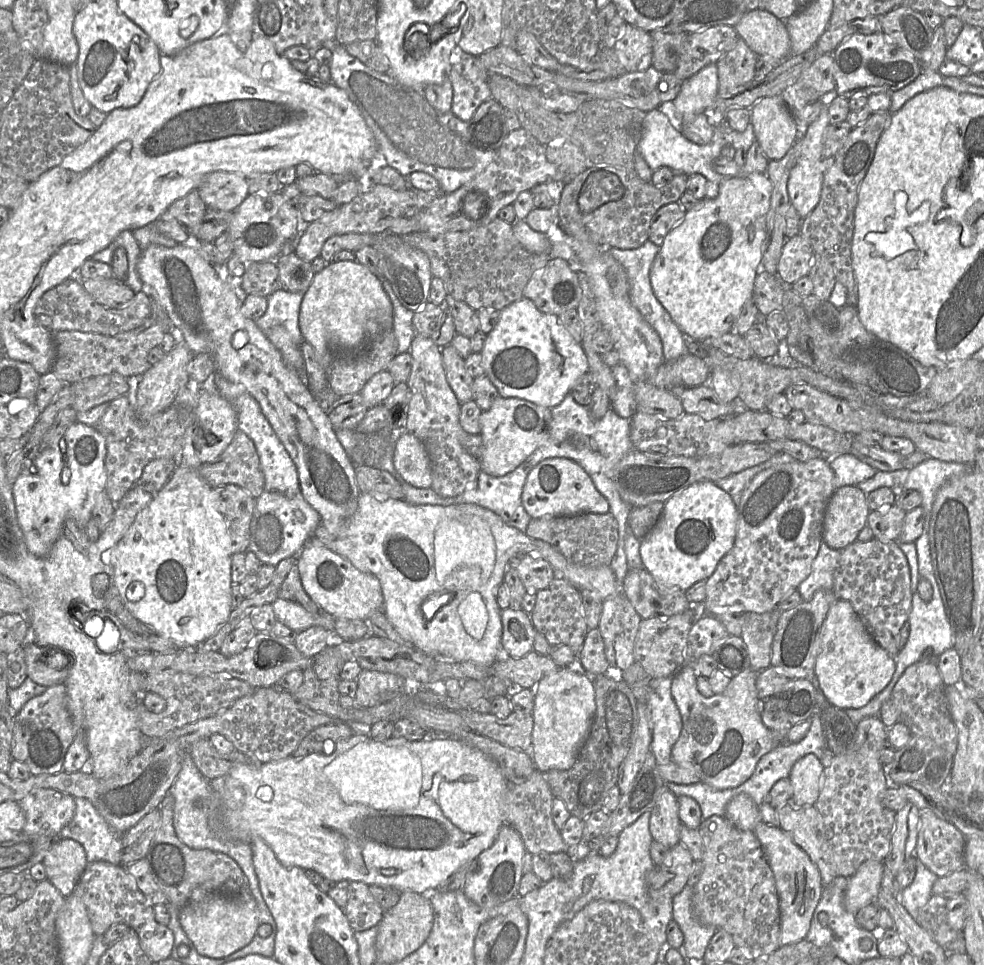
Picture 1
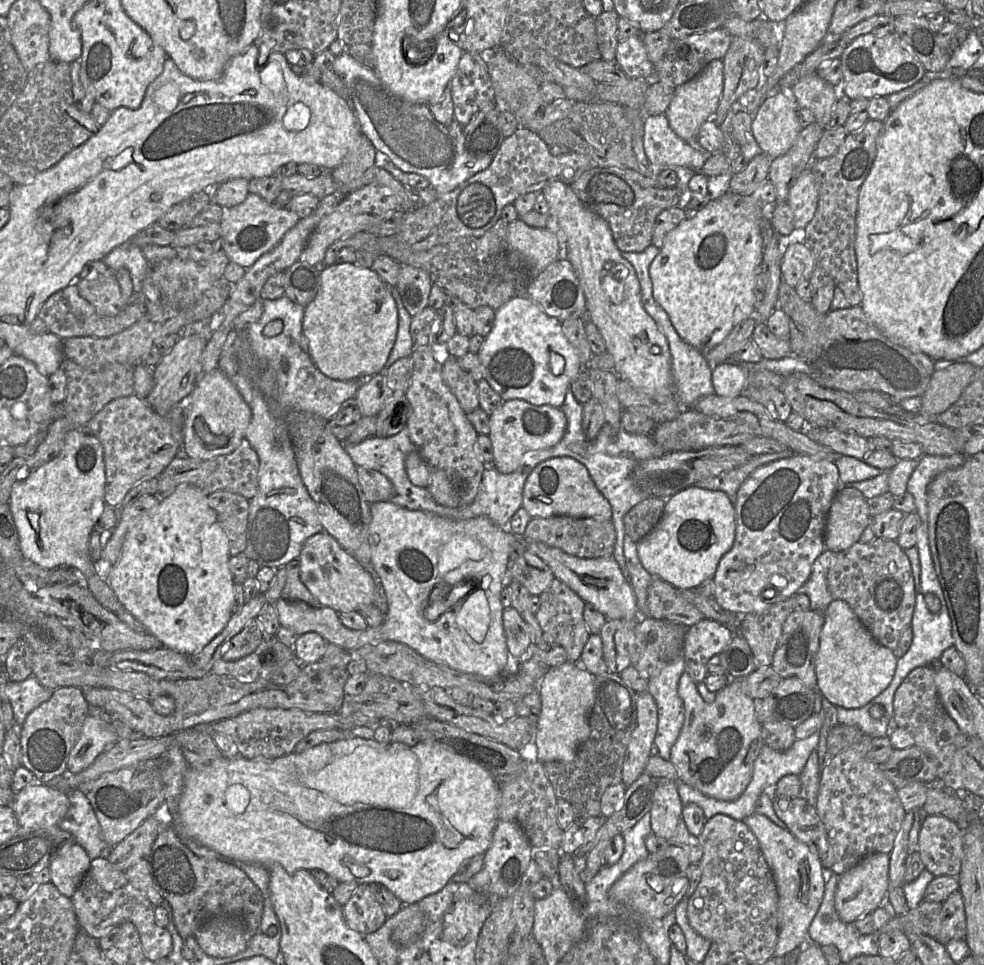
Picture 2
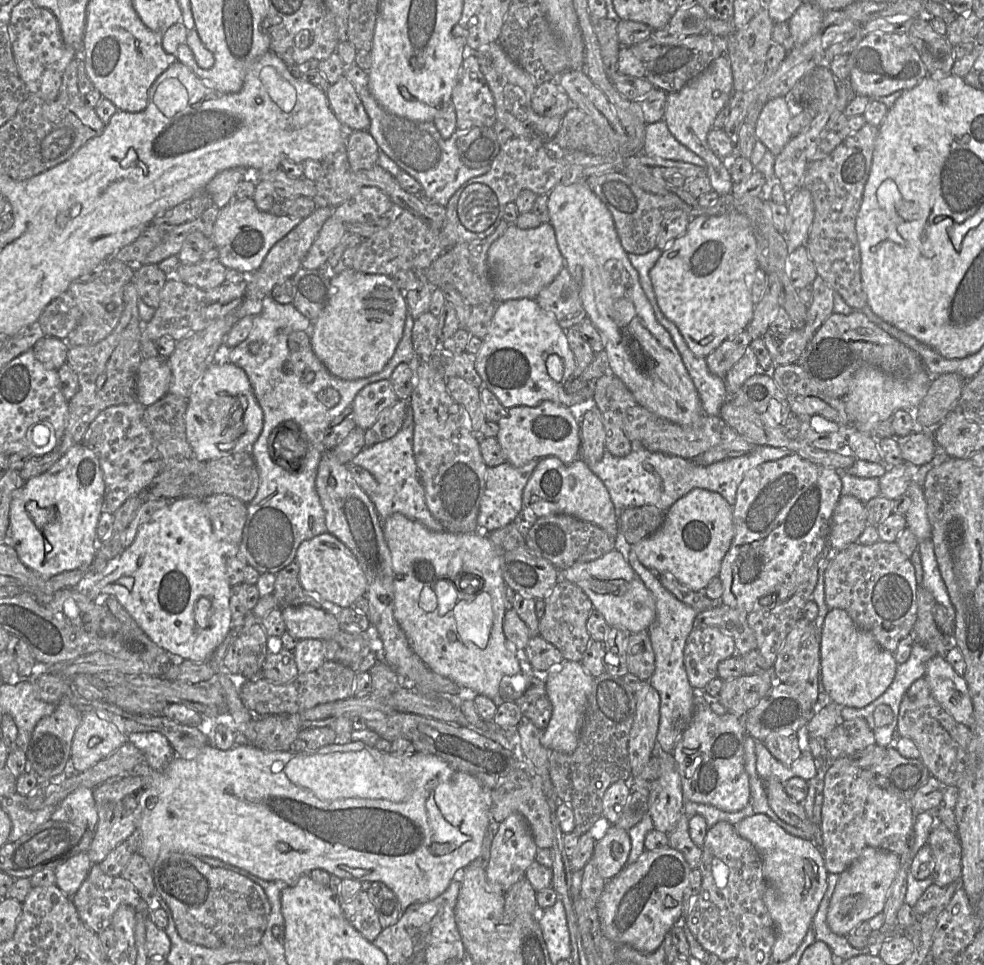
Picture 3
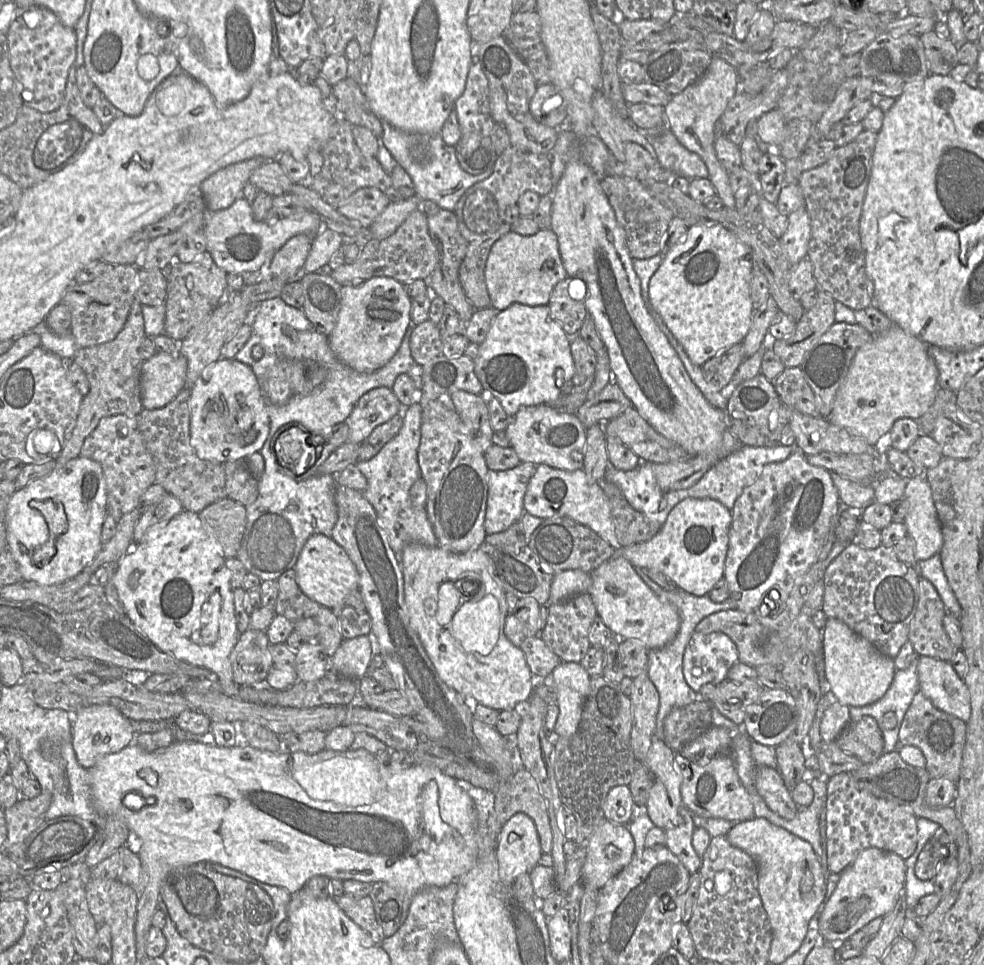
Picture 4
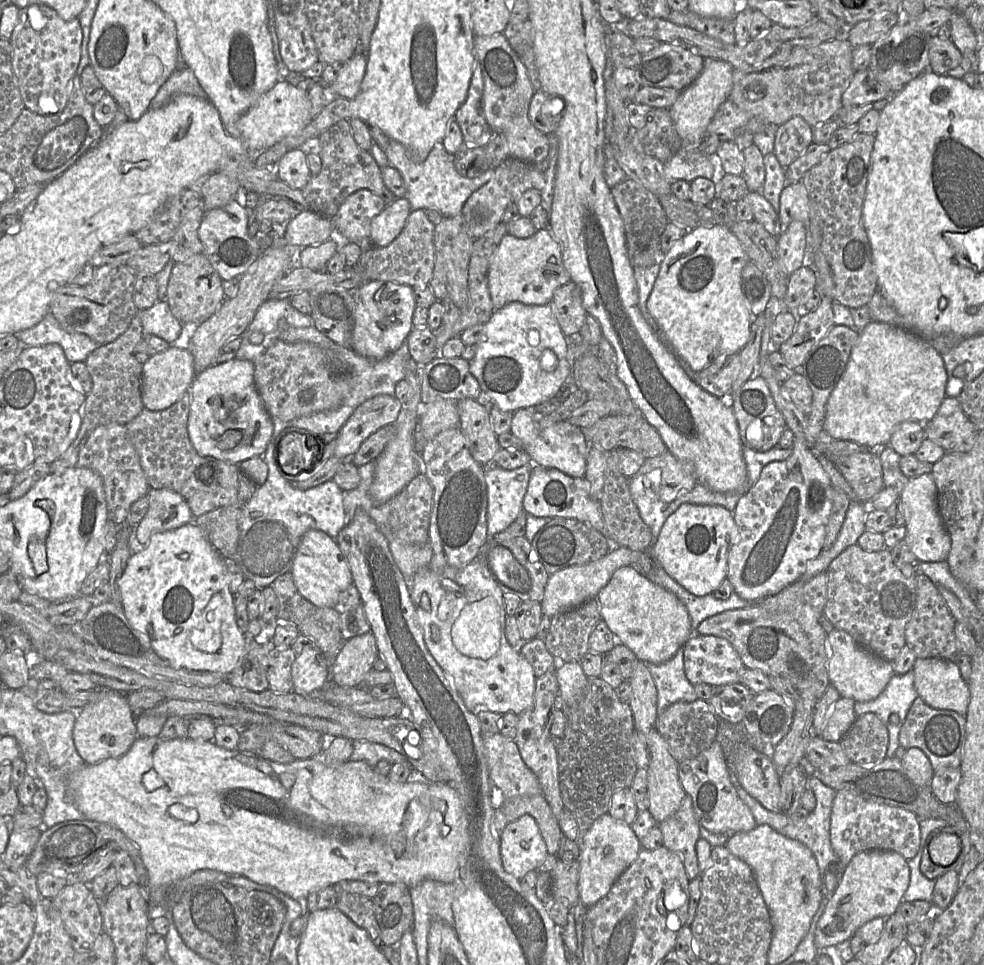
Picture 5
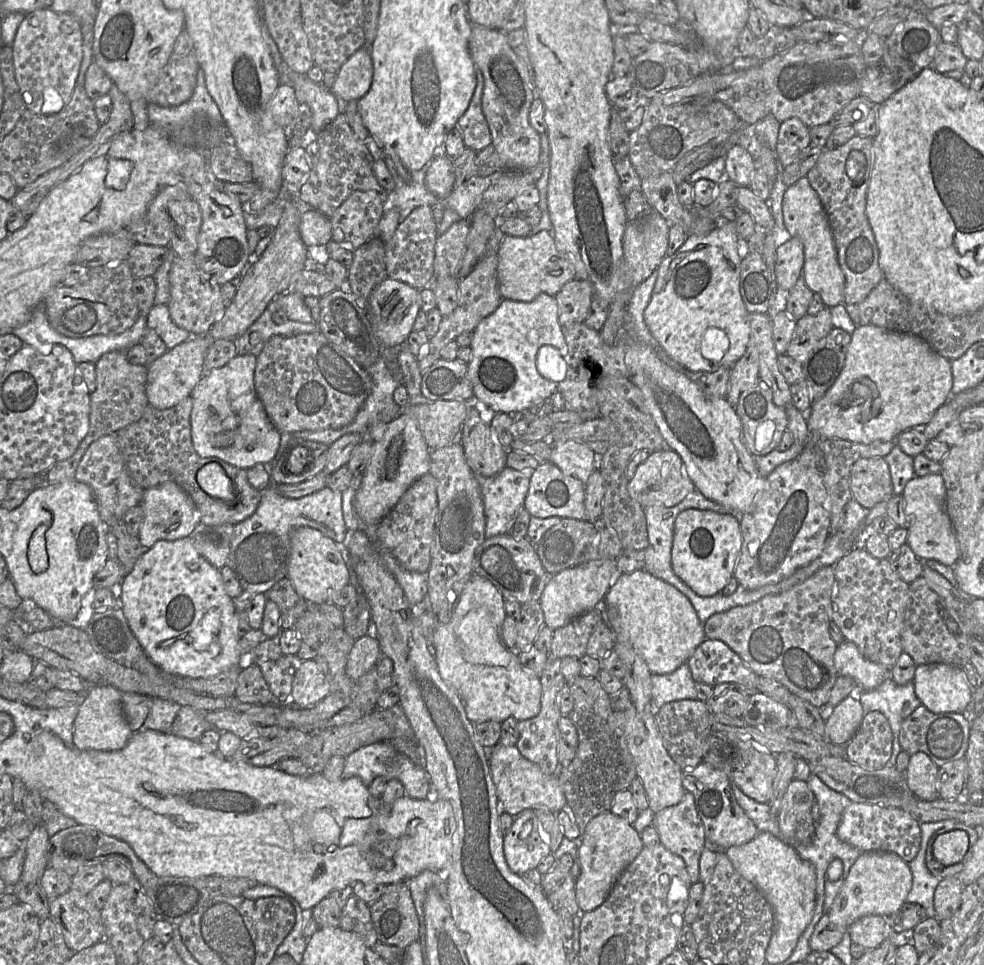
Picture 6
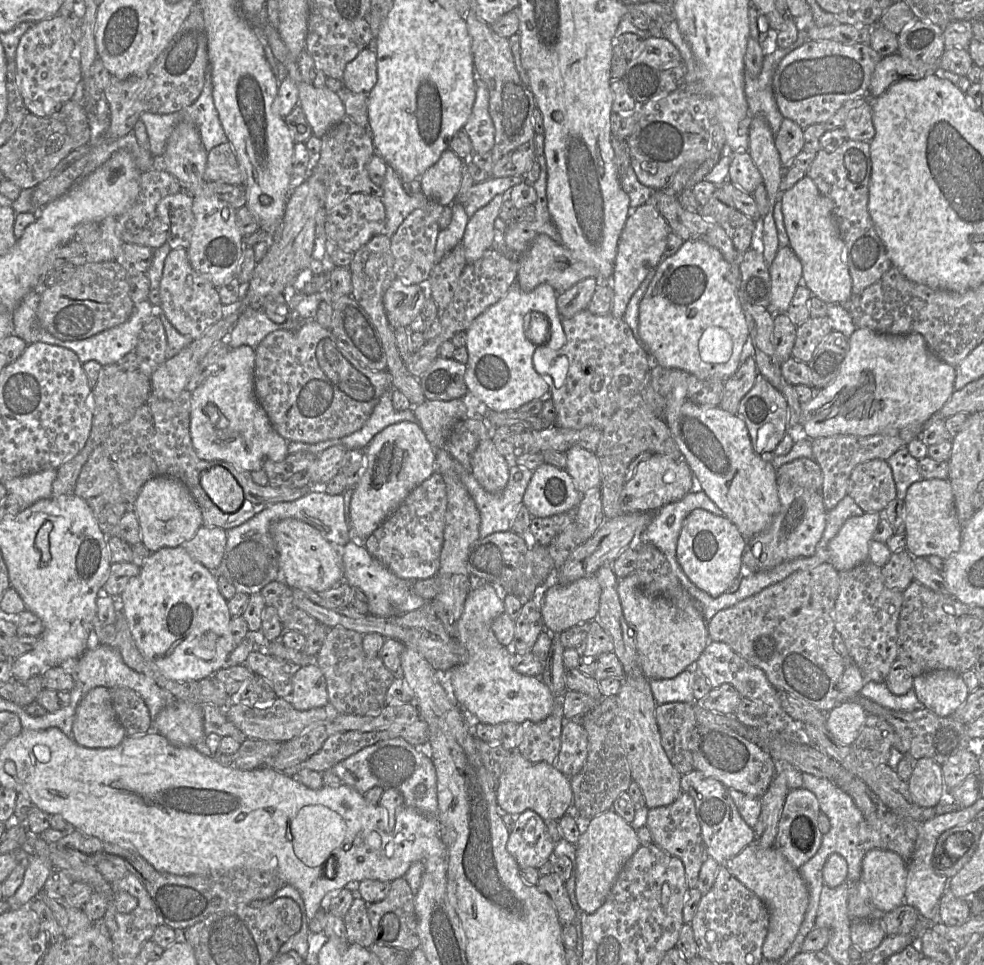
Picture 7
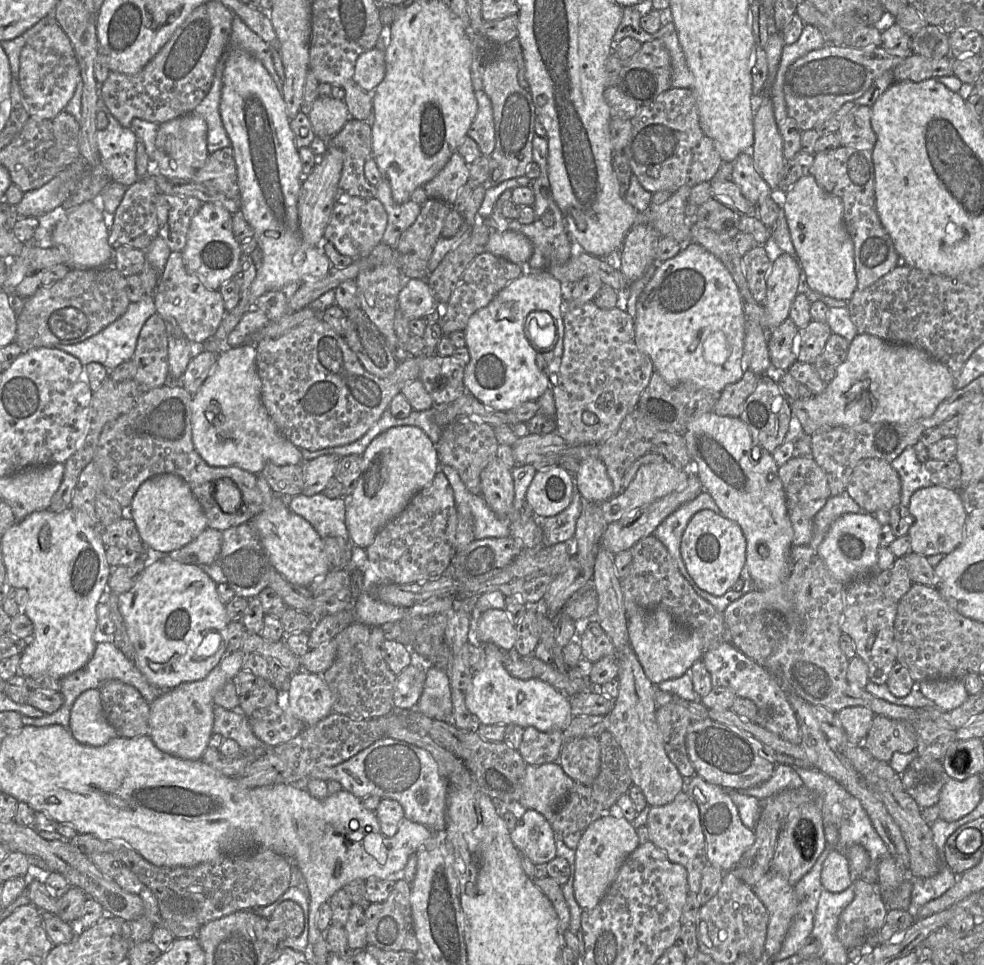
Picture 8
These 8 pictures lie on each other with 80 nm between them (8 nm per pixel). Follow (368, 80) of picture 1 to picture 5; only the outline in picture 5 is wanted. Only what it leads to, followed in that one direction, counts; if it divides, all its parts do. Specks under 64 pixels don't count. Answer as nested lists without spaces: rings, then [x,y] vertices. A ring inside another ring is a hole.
[[[390,139],[385,154],[389,166],[396,168],[404,180],[406,193],[403,197],[409,201],[411,211],[433,208],[438,210],[443,217],[461,216],[462,208],[467,199],[486,184],[494,174],[494,169],[489,168],[475,178],[462,176],[455,168],[453,155],[446,151],[441,141],[435,143],[427,158],[421,163],[414,162],[408,149],[394,139]]]

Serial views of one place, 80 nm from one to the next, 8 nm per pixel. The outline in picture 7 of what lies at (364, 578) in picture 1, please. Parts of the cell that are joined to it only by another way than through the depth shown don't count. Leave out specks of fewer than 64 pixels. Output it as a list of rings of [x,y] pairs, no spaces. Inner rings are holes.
[[[287,518],[274,523],[271,534],[279,556],[281,579],[292,589],[321,593],[344,581],[341,550],[327,541],[316,528],[301,520]]]

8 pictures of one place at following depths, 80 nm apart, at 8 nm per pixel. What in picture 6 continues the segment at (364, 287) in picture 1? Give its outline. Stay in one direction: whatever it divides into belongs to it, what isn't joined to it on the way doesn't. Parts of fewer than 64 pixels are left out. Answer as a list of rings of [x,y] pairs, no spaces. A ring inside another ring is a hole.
[[[386,278],[373,289],[367,301],[367,312],[372,329],[383,346],[398,348],[407,341],[413,331],[420,304],[419,290],[398,280]]]

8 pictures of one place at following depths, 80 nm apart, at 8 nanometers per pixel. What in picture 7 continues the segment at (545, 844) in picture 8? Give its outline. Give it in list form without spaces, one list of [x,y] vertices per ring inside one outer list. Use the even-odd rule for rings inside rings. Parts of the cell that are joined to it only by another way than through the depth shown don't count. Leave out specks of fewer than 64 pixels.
[[[525,810],[516,817],[506,847],[523,869],[538,868],[551,859],[555,844],[541,816],[532,810]]]

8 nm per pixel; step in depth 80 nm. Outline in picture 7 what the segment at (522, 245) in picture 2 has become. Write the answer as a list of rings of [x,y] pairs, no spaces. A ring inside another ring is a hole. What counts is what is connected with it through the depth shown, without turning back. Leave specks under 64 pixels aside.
[[[546,234],[537,235],[517,262],[518,273],[516,284],[525,292],[533,290],[540,284],[547,283],[558,293],[562,293],[576,283],[589,277],[597,280],[597,286],[599,284],[611,285],[611,280],[600,278],[596,268],[574,257],[572,252],[564,245],[556,243]]]

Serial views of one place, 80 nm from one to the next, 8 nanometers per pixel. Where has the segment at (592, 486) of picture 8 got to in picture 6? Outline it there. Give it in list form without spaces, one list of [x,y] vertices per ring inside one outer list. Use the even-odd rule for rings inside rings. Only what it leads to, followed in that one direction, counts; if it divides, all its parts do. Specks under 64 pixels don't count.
[[[575,440],[555,442],[549,462],[556,465],[565,475],[586,483],[598,468],[598,455],[585,443]]]

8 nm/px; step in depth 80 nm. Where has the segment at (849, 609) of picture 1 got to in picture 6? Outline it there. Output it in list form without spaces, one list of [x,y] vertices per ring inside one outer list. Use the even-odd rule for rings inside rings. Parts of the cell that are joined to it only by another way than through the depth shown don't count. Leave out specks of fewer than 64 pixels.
[[[844,640],[837,645],[834,664],[839,676],[851,677],[859,686],[859,691],[869,691],[878,687],[886,678],[889,677],[889,671],[881,665],[867,660],[859,651],[857,646]]]

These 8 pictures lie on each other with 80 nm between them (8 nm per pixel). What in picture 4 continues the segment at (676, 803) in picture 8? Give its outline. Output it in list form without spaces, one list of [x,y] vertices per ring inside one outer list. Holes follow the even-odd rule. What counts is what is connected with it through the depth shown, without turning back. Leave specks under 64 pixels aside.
[[[683,805],[677,817],[677,825],[665,829],[666,847],[680,859],[690,874],[699,872],[702,862],[692,845],[696,828],[692,816],[690,809]]]

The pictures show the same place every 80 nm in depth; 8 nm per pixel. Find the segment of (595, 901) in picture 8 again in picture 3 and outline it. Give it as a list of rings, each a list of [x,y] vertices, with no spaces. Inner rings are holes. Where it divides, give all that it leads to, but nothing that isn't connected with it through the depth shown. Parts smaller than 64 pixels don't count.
[[[610,826],[604,837],[595,841],[590,859],[600,876],[607,882],[619,874],[627,865],[631,850],[631,839],[626,830]]]

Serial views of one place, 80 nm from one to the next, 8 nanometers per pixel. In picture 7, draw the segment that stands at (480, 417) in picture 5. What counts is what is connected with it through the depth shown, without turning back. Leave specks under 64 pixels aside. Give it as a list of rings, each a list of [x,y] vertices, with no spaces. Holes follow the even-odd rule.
[[[492,437],[481,441],[471,457],[472,473],[488,492],[502,491],[509,479],[510,465],[497,450]]]

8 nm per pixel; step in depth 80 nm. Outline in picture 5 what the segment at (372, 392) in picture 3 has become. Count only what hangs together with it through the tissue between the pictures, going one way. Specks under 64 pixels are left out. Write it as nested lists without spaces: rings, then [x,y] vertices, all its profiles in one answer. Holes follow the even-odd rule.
[[[380,394],[359,405],[337,434],[334,456],[350,459],[359,446],[380,428],[396,422],[402,403],[394,396]]]

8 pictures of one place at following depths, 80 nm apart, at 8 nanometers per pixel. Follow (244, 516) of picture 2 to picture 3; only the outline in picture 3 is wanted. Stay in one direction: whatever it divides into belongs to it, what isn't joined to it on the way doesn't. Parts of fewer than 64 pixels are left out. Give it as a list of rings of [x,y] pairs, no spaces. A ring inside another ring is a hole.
[[[213,494],[203,500],[214,534],[220,541],[227,558],[238,556],[247,504],[227,494]]]

